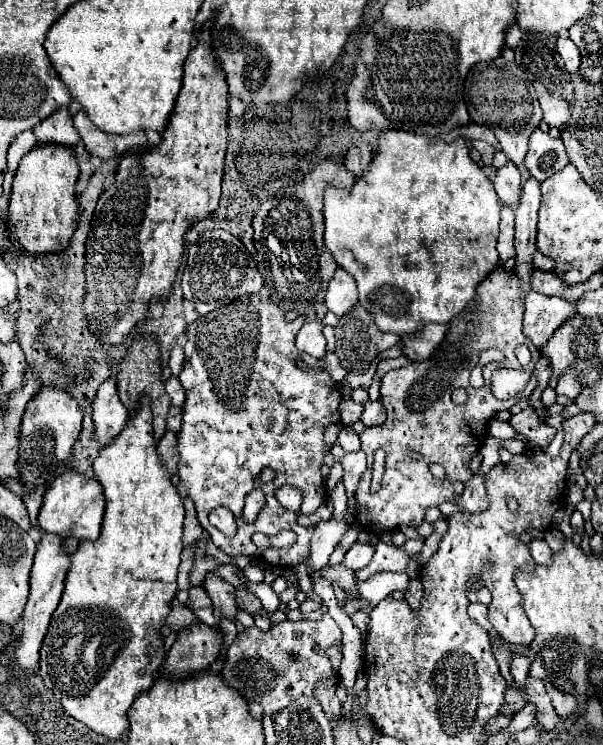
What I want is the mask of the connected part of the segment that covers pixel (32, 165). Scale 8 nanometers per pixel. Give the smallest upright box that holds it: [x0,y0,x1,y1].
[7,142,79,254]

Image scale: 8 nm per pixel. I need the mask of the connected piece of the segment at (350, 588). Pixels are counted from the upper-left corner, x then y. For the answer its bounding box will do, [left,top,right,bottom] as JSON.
[319,564,357,598]

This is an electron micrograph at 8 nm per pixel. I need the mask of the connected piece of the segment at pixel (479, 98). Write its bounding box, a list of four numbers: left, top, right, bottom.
[465,56,541,178]

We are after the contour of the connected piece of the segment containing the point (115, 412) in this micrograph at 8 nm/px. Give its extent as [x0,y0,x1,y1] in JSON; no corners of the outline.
[93,378,129,446]

